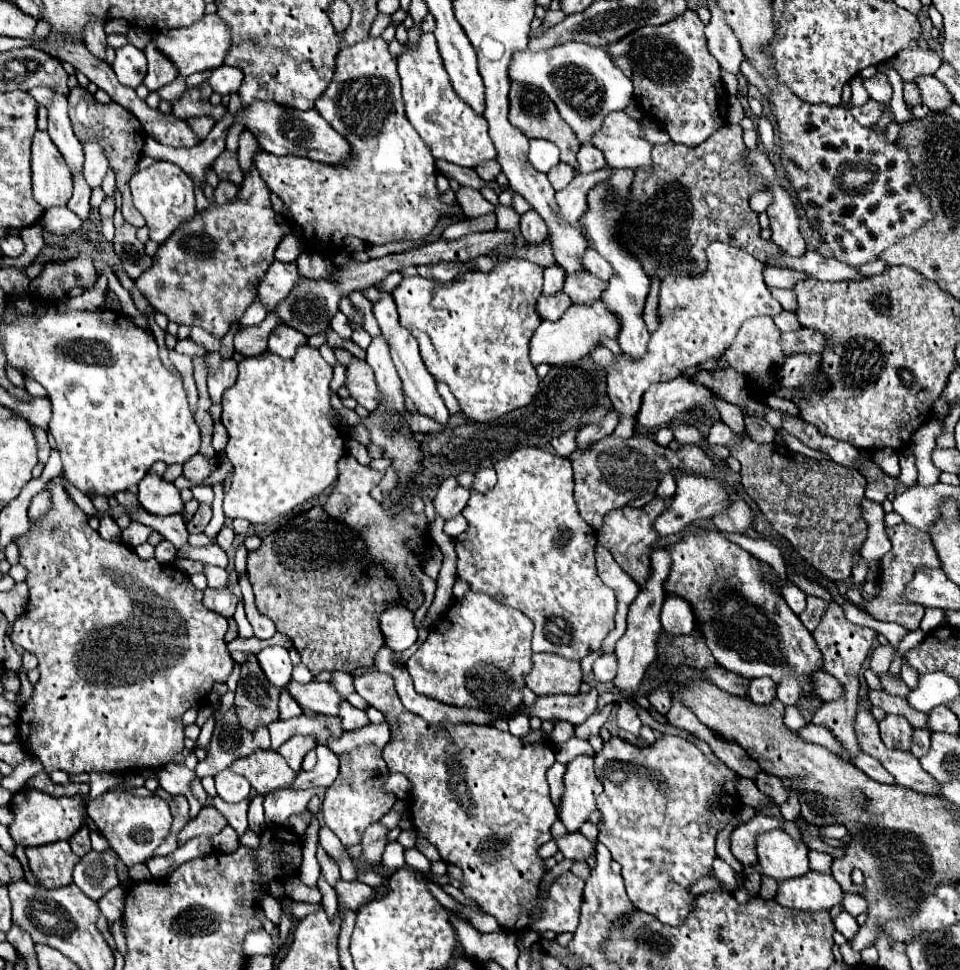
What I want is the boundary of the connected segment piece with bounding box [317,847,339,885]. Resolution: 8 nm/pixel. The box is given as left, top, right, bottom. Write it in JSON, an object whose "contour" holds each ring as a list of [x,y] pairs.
{"contour":[[[321,847],[317,849],[317,859],[319,859],[319,865],[321,865],[321,873],[325,875],[329,885],[335,885],[337,879],[339,879],[339,867],[327,857],[327,853]]]}

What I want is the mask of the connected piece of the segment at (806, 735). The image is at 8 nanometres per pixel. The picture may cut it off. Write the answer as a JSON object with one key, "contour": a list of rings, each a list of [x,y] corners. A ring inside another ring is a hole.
{"contour":[[[809,723],[807,727],[799,729],[799,735],[801,735],[805,741],[809,741],[809,743],[823,745],[823,747],[827,747],[829,751],[841,755],[841,745],[837,745],[837,737],[833,737],[833,733],[829,733],[829,729],[825,729],[825,727],[819,727],[819,725]]]}

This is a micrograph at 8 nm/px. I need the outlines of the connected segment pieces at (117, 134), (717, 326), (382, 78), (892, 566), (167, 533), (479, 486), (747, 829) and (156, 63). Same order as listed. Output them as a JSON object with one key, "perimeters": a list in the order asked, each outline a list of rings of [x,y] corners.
{"perimeters":[[[[81,85],[71,89],[71,93],[69,93],[69,115],[71,115],[75,135],[81,143],[97,141],[103,145],[107,159],[109,159],[113,171],[117,173],[117,187],[123,193],[123,209],[121,209],[123,217],[127,223],[131,223],[135,227],[143,227],[145,219],[133,207],[133,199],[131,199],[131,191],[129,191],[129,179],[135,173],[135,165],[141,157],[141,149],[145,143],[145,131],[141,129],[141,123],[137,121],[137,117],[133,117],[133,113],[129,113],[125,107],[117,105],[115,101],[111,101],[107,105],[97,103],[95,97]]],[[[713,241],[707,249],[707,269],[701,275],[677,277],[669,275],[661,281],[659,291],[659,327],[651,335],[647,353],[641,359],[615,355],[607,371],[607,395],[613,409],[621,413],[621,421],[613,435],[631,437],[635,427],[635,415],[641,405],[641,397],[651,383],[671,381],[685,369],[699,365],[707,359],[723,357],[725,349],[733,343],[737,329],[743,321],[757,315],[775,317],[781,311],[779,301],[771,295],[763,281],[765,263],[757,261],[741,249],[733,249],[727,243]]],[[[367,37],[357,45],[341,49],[335,61],[335,77],[315,101],[315,109],[341,137],[349,141],[351,159],[341,165],[325,165],[309,157],[277,157],[273,153],[259,151],[255,157],[255,167],[259,169],[261,179],[275,195],[281,197],[293,223],[297,223],[307,241],[337,241],[337,247],[341,247],[347,235],[359,237],[369,245],[383,245],[401,239],[425,239],[437,225],[439,217],[455,213],[457,205],[449,207],[439,201],[435,185],[435,157],[405,117],[397,61],[389,53],[389,43],[383,37]]],[[[901,523],[895,527],[887,529],[887,537],[893,543],[893,549],[883,557],[883,565],[881,565],[881,573],[879,573],[879,595],[867,605],[867,613],[879,621],[893,621],[899,625],[905,625],[909,631],[915,631],[921,623],[923,617],[923,607],[921,605],[913,605],[913,603],[905,603],[903,599],[903,589],[905,585],[913,579],[913,573],[917,571],[919,565],[927,565],[927,567],[939,567],[939,557],[931,545],[931,537],[923,535],[919,531],[915,531],[911,525]]],[[[139,503],[133,505],[133,509],[127,509],[127,507],[123,507],[123,505],[117,505],[117,507],[109,507],[109,511],[103,511],[103,513],[97,511],[97,513],[95,513],[97,519],[101,519],[101,517],[105,517],[105,515],[109,515],[109,517],[113,517],[113,519],[117,519],[117,517],[121,517],[121,515],[129,515],[131,521],[139,521],[139,523],[149,525],[149,527],[153,527],[155,531],[159,531],[167,541],[173,541],[173,545],[175,545],[177,549],[189,545],[189,543],[187,543],[189,533],[187,533],[187,529],[185,529],[185,521],[183,521],[181,515],[161,517],[161,515],[145,513],[145,509],[141,509]]],[[[485,467],[485,469],[479,469],[475,473],[475,481],[473,481],[473,487],[481,493],[493,489],[497,483],[497,475],[495,475],[495,469],[493,467]]],[[[755,815],[751,821],[739,825],[731,833],[731,853],[743,867],[755,867],[757,865],[757,855],[755,855],[755,837],[759,833],[771,831],[781,827],[781,823],[775,817],[763,817]]],[[[153,41],[147,43],[145,47],[145,57],[149,61],[149,71],[145,75],[145,85],[149,91],[157,91],[163,85],[169,85],[175,77],[177,77],[177,67],[169,61],[169,57],[165,57],[157,45]]]]}

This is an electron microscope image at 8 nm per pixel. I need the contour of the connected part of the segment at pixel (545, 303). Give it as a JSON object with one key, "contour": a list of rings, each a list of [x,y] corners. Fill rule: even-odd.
{"contour":[[[559,291],[555,295],[549,295],[549,297],[541,297],[539,303],[537,303],[537,313],[541,315],[541,319],[561,319],[561,315],[571,307],[571,297],[565,293],[565,291]]]}

